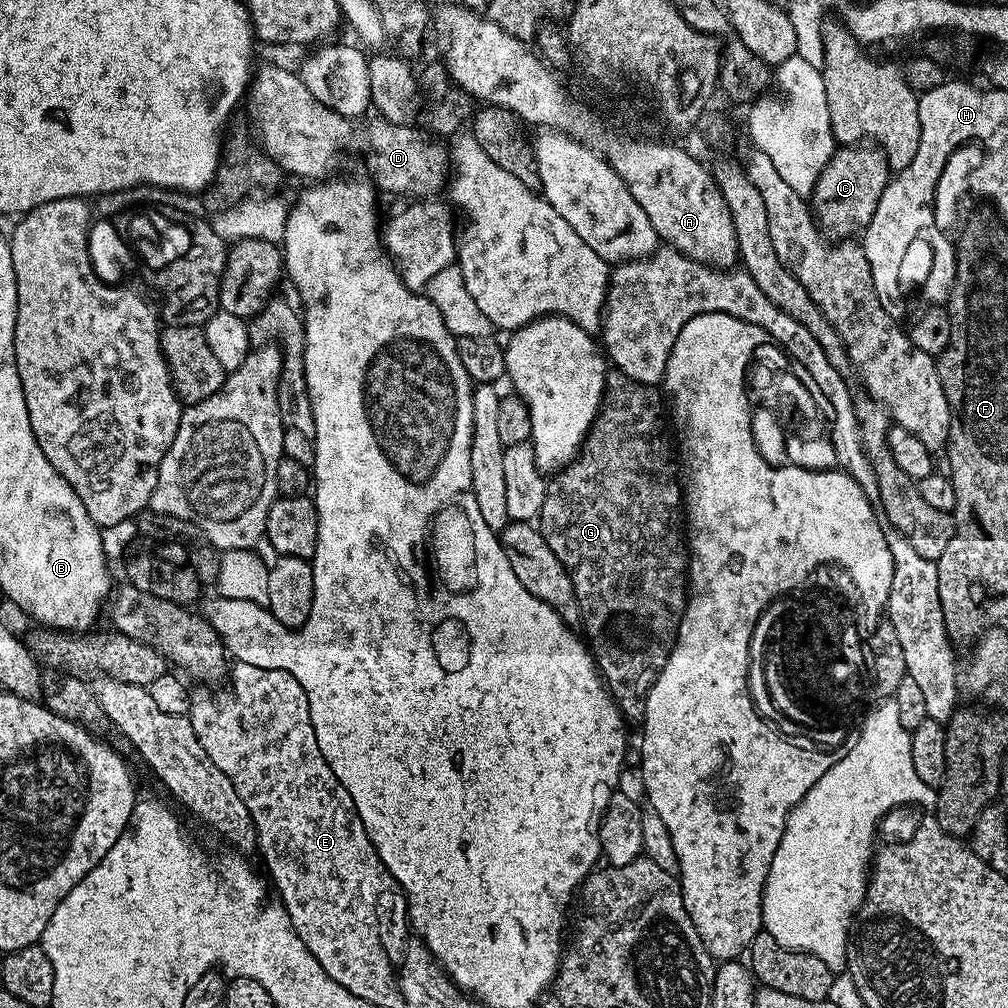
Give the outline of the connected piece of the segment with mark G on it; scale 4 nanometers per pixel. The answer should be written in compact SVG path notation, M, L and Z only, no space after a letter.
M615 370L609 371L604 377L604 399L600 411L596 413L596 420L585 436L579 452L576 453L576 459L551 477L546 502L542 502L542 510L538 517L538 527L542 538L546 538L546 546L550 546L554 554L558 554L558 562L562 562L562 566L574 582L574 590L580 603L582 628L583 631L588 631L586 640L590 645L597 669L612 699L620 705L620 712L628 722L643 721L644 699L648 696L648 691L656 681L662 666L666 666L666 662L672 657L672 647L676 644L676 635L680 632L680 622L687 604L688 556L686 532L682 527L682 480L678 475L677 461L674 459L673 441L670 436L668 441L668 436L664 433L664 416L666 420L665 401L653 385L643 384Z

